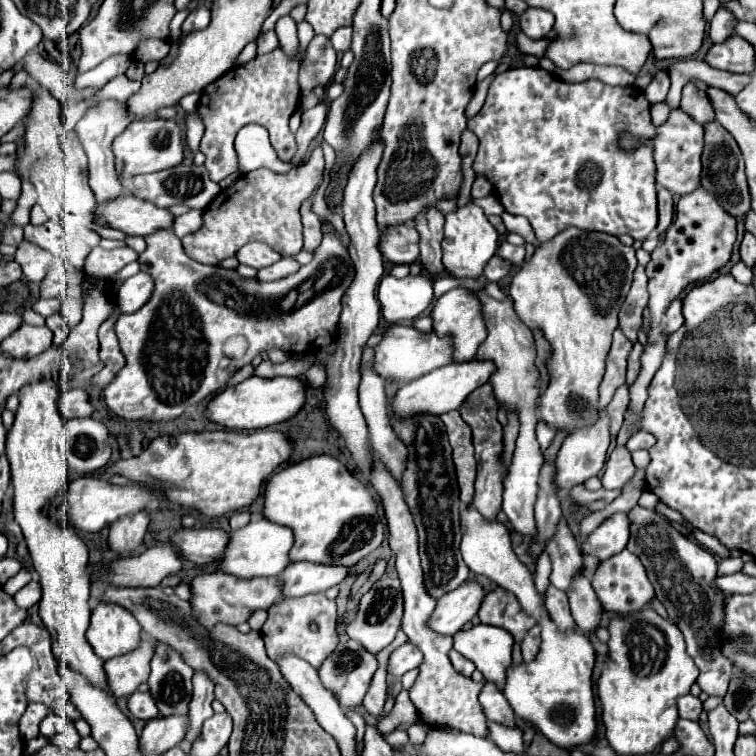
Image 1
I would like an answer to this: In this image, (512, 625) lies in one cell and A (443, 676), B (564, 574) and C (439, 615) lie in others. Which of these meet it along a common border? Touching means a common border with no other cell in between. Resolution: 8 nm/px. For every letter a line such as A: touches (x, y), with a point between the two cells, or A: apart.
A: apart
B: apart
C: touches (481, 603)

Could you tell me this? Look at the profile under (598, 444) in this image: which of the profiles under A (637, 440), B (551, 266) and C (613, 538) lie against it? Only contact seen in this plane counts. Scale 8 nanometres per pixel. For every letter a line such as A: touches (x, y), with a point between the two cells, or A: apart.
A: apart
B: touches (586, 425)
C: apart

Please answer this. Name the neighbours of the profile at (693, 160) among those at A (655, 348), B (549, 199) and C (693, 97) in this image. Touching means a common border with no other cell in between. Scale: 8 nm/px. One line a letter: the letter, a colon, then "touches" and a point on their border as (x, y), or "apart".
A: touches (690, 192)
B: touches (652, 153)
C: touches (691, 117)

